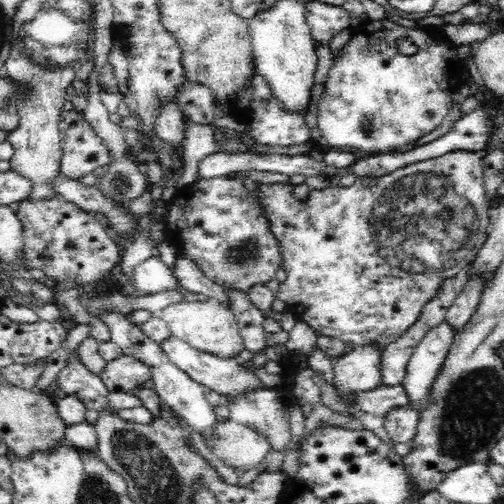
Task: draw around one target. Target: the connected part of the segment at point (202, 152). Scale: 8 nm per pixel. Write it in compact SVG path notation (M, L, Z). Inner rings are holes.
M185 120L184 128L185 138L179 153L184 171L176 185L179 191L184 185L191 185L199 179L199 162L218 150L211 125Z

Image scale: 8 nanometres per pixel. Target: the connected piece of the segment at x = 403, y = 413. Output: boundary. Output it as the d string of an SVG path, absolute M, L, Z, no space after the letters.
M411 406L398 407L394 410L388 411L388 414L383 416L385 431L387 432L385 438L390 438L396 443L408 444L414 438L416 434L416 428L418 428L419 412L414 410Z

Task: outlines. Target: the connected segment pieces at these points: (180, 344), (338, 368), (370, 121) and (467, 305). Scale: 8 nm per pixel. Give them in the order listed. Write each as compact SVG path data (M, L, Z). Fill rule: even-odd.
M170 336L167 340L161 343L163 352L168 356L170 363L175 364L180 370L186 372L192 380L198 382L202 386L205 386L208 390L214 390L223 398L226 396L242 396L244 392L248 390L254 390L254 388L262 388L264 384L258 376L246 369L240 359L235 356L230 358L219 358L208 352L198 351L196 348L191 348L186 342Z
M374 343L354 348L333 359L334 381L331 384L336 389L336 396L354 406L352 396L382 385L381 359L382 349L378 349Z
M366 18L350 29L351 39L341 50L340 56L333 60L333 66L324 81L323 95L317 105L317 124L323 145L340 152L350 152L350 148L358 148L364 154L377 155L391 150L394 152L400 146L408 146L422 135L426 136L438 128L448 114L452 96L463 85L461 75L464 68L456 56L457 45L448 40L440 41L434 36L424 36L418 33L418 29L400 26L387 18ZM400 38L409 38L416 46L418 54L413 57L401 56L396 47Z
M478 275L470 277L469 282L464 286L462 292L458 294L456 300L445 314L445 321L453 330L457 332L472 318L484 289L482 277L478 277Z

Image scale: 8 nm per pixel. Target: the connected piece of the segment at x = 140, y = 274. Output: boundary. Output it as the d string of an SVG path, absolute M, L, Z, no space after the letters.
M152 256L136 266L133 282L130 284L142 296L152 296L179 287L177 277L158 256Z

